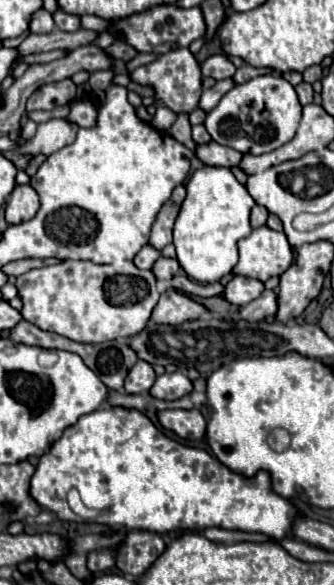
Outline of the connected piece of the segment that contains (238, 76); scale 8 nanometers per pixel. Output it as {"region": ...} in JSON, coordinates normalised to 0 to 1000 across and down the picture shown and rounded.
{"region":[[[734,109],[734,113],[722,113],[722,116],[704,123],[698,137],[704,137],[710,144],[728,144],[728,140],[740,140],[740,137],[751,137],[751,133],[775,130],[775,126],[811,126],[811,120],[799,120],[799,116],[775,120],[775,116],[763,116],[763,113],[746,113],[746,109]]]}

